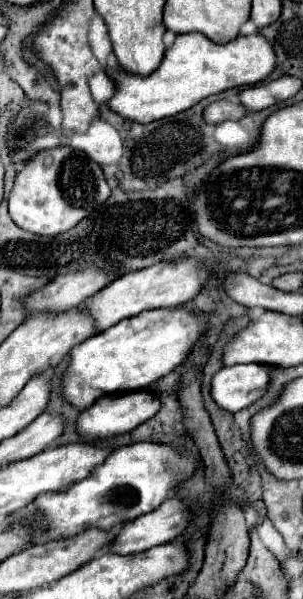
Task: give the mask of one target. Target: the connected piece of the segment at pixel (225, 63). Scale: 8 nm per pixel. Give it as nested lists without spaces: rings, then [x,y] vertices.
[[[199,32],[183,34],[177,36],[175,44],[165,52],[161,66],[151,76],[145,78],[119,70],[119,84],[115,96],[109,100],[109,108],[123,118],[147,124],[171,114],[179,114],[195,106],[199,100],[223,90],[259,84],[275,70],[275,60],[275,50],[263,34],[239,36],[227,44],[215,44]]]

